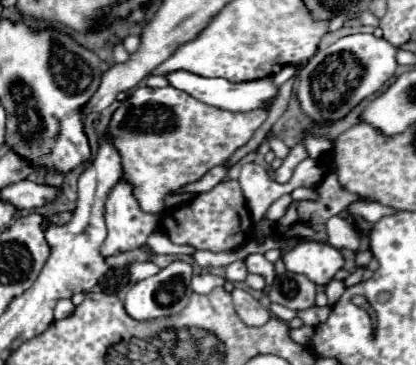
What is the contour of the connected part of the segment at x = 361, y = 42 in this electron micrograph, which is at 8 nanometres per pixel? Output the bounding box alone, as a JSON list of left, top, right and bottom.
[281,33,399,121]

